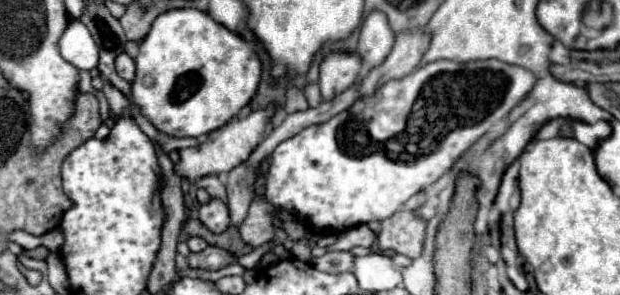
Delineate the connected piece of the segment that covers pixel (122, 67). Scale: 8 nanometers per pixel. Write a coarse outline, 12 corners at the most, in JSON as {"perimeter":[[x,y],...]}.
{"perimeter":[[127,54],[115,60],[117,74],[135,82],[135,62]]}

